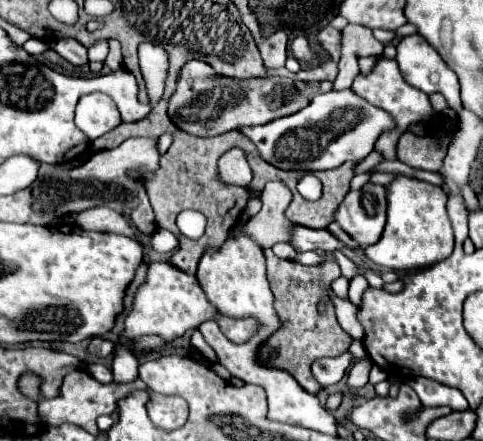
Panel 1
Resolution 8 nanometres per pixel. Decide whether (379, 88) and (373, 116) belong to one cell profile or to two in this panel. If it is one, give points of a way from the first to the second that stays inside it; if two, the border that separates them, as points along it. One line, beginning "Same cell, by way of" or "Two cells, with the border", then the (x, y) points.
Two cells, with the border (358, 94), (359, 97), (363, 97), (363, 99), (371, 102), (371, 105), (384, 109), (393, 117)

